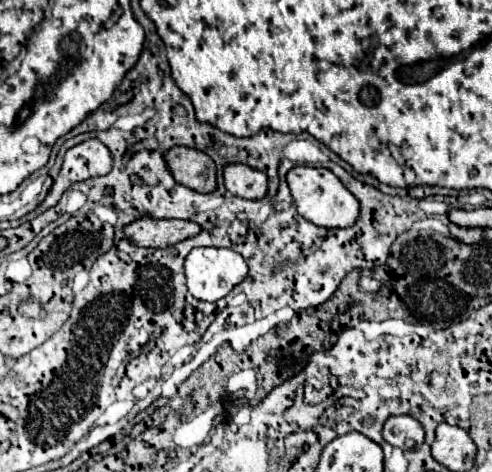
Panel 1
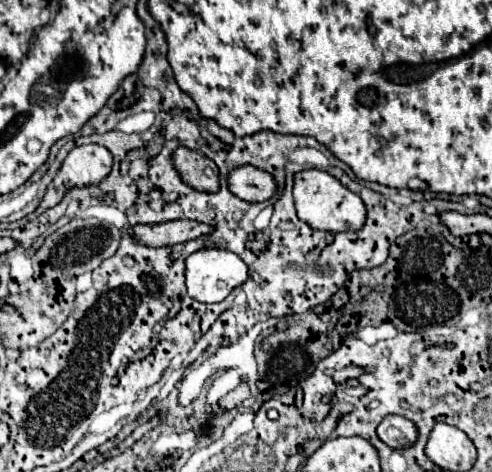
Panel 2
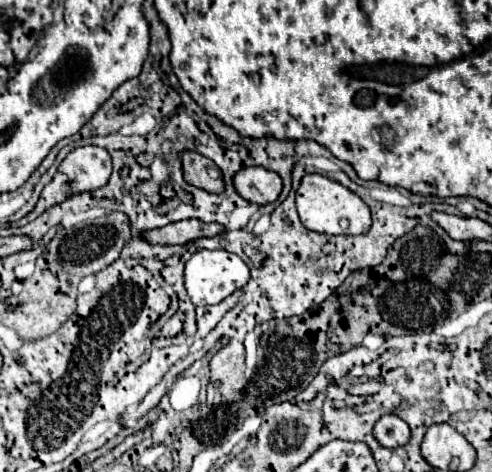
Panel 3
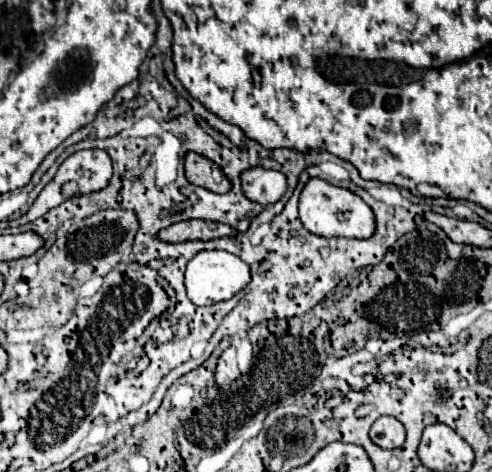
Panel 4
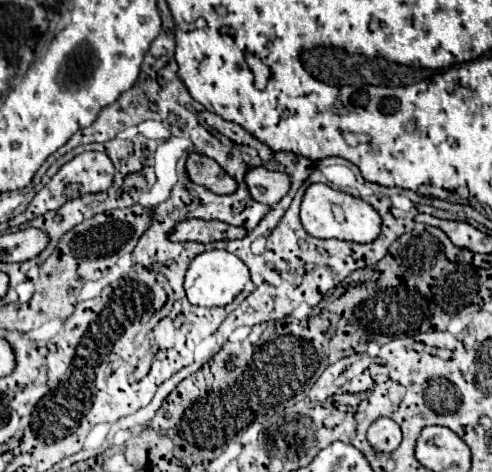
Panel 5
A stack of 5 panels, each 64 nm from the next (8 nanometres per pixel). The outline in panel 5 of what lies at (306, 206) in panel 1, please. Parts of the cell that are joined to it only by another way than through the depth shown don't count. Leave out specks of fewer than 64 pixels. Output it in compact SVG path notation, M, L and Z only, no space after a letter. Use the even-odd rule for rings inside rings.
M312 184L306 190L300 218L302 218L304 230L314 238L336 238L336 240L350 240L350 242L366 244L366 242L376 240L382 230L382 218L368 202L348 196L340 190L334 190L328 184ZM338 210L340 210L340 216L338 216Z

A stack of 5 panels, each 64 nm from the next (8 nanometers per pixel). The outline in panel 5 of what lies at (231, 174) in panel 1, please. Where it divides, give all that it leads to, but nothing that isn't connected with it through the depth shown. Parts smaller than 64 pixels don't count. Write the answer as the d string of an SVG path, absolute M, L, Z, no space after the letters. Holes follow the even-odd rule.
M252 168L246 176L246 184L256 202L274 206L288 194L290 176L284 172L270 172L266 168Z

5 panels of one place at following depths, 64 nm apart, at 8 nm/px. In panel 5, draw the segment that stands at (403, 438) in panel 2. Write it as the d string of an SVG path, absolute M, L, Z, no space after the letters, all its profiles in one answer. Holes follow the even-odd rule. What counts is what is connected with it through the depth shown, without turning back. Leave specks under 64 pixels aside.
M378 418L368 428L366 440L378 452L394 452L400 446L402 432L400 432L400 426L394 420L390 420L390 418Z

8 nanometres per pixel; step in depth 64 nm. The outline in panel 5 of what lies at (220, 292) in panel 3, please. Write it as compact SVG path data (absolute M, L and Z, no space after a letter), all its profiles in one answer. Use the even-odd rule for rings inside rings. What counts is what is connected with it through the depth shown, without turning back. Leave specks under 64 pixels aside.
M210 250L210 252L202 252L190 262L184 288L188 300L196 306L226 306L244 290L248 282L250 282L250 272L238 256L226 250Z

